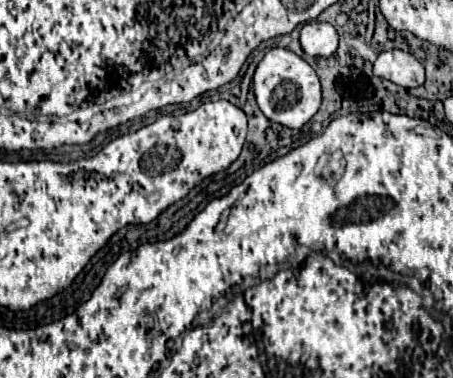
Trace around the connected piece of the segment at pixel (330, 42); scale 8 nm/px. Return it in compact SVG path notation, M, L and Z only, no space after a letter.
M306 23L300 29L300 45L306 55L330 57L338 49L338 33L330 23Z

